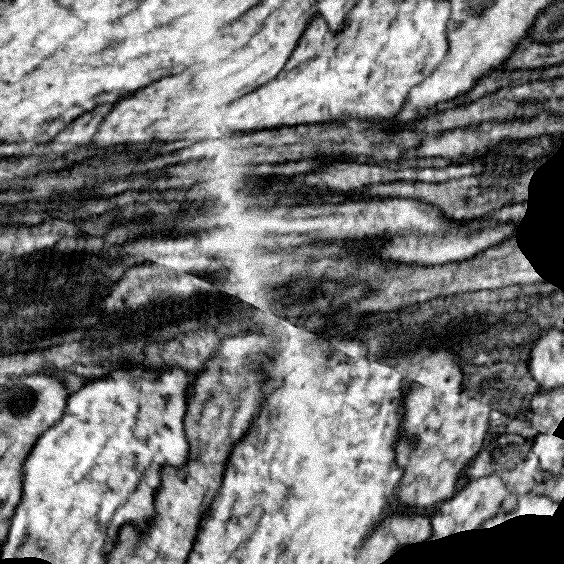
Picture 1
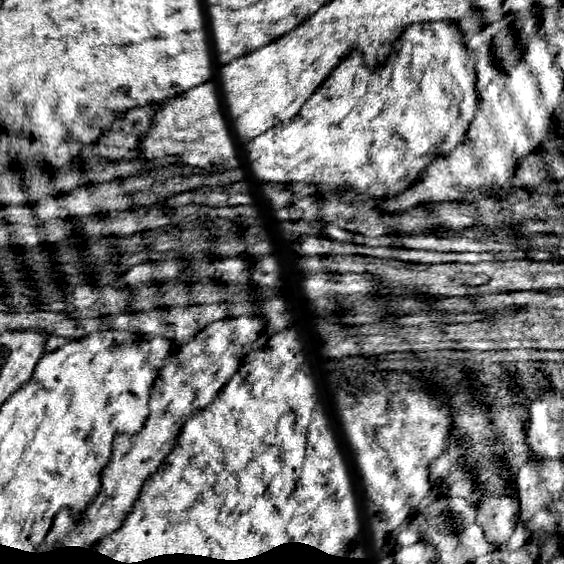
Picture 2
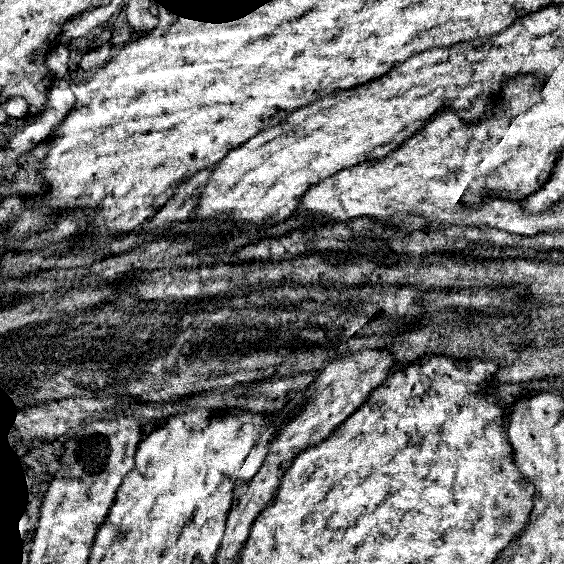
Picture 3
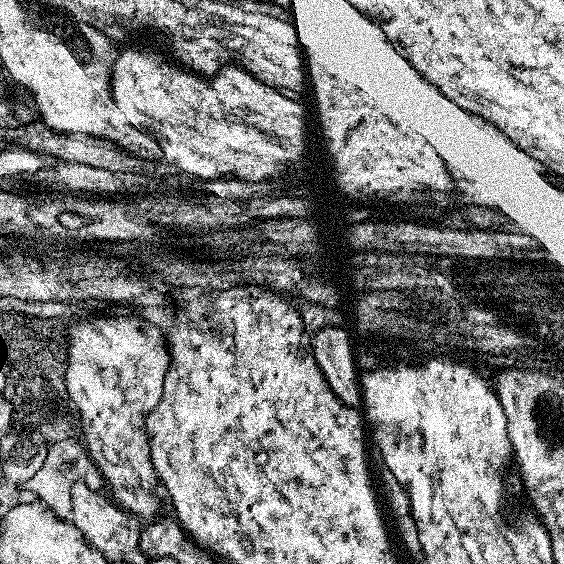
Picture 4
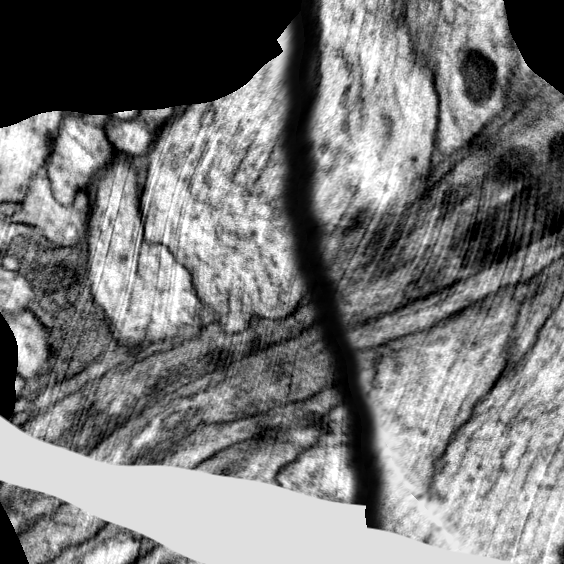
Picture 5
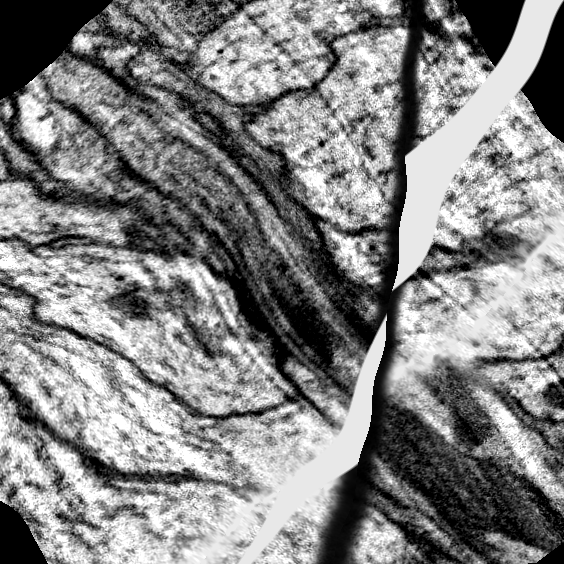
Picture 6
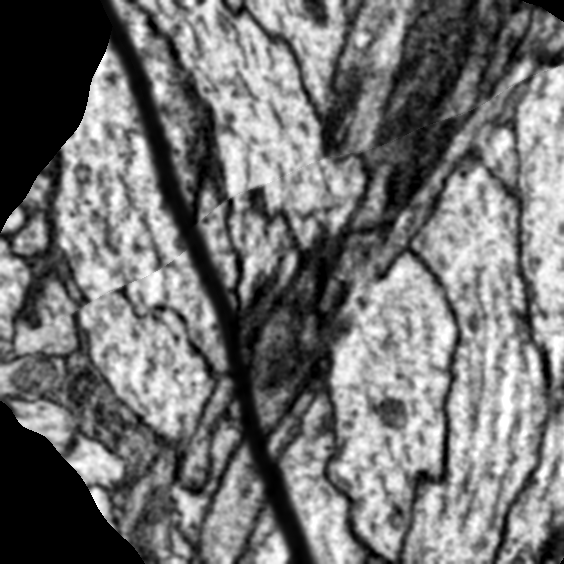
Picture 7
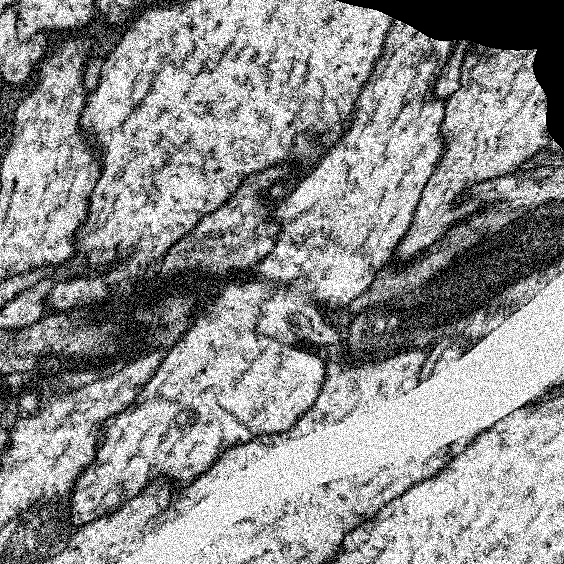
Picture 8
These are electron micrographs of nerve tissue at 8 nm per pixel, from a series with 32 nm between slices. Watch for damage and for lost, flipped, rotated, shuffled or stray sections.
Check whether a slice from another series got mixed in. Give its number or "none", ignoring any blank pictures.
none

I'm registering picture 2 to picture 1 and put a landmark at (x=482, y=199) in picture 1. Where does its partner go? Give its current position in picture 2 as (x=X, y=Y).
(x=502, y=281)

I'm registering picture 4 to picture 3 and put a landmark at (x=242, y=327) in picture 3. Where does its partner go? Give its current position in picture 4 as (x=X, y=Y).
(x=390, y=282)

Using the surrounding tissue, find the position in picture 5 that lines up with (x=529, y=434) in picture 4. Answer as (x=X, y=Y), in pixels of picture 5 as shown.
(x=453, y=74)

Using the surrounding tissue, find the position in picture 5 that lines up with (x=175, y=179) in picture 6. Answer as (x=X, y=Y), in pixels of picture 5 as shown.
(x=254, y=399)

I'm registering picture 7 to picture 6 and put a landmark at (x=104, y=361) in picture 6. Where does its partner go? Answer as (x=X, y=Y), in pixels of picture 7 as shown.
(x=461, y=420)

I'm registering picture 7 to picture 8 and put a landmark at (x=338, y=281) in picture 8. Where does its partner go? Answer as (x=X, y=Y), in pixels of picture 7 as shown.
(x=345, y=192)

